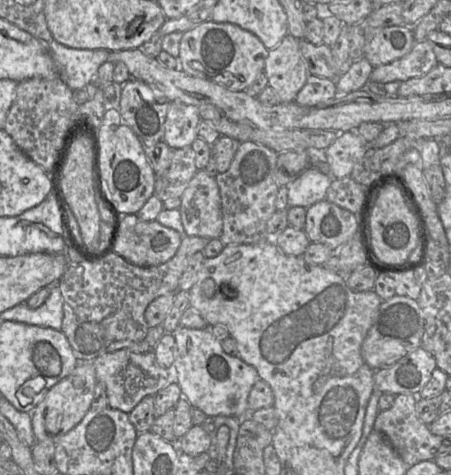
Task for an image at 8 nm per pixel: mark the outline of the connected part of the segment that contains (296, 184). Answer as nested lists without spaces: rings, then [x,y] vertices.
[[[308,166],[292,182],[287,184],[289,207],[308,208],[316,202],[326,199],[326,192],[332,179],[313,166]]]

